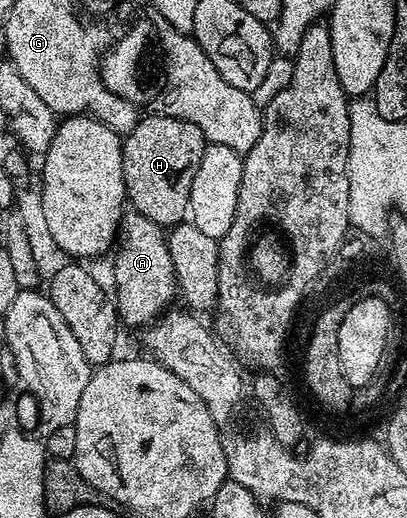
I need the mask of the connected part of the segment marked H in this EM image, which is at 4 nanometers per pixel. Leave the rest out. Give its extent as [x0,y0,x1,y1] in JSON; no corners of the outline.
[123,113,206,229]

